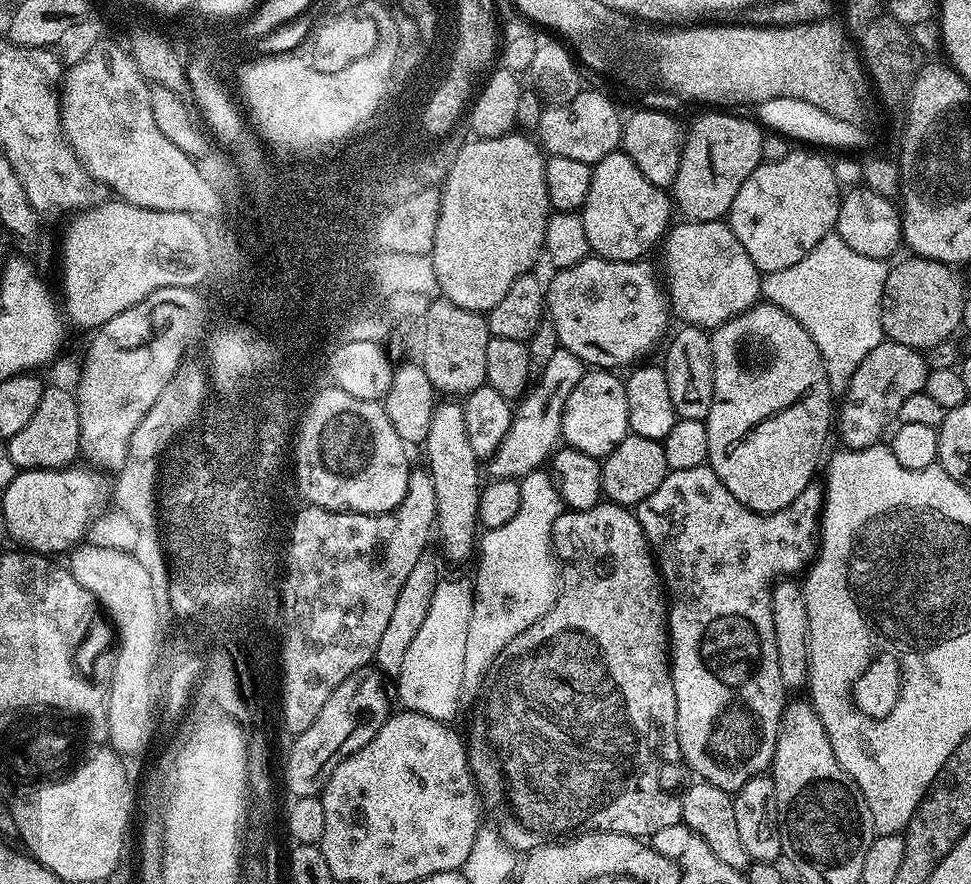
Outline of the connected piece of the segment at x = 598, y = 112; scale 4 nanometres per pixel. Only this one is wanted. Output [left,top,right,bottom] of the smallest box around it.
[539,90,622,166]

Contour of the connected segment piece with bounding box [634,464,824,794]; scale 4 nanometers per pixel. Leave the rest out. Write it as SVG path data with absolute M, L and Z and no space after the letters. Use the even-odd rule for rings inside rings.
M703 464L702 466L690 466L690 470L669 471L662 486L658 486L658 490L654 490L654 494L650 494L650 498L646 498L634 508L662 577L663 587L666 589L670 667L674 682L674 698L676 699L676 729L678 730L680 759L689 769L692 767L700 775L697 777L703 783L713 784L733 794L739 792L740 788L746 786L746 782L750 782L754 777L767 773L776 756L776 739L784 719L786 689L782 682L782 673L778 670L778 646L774 646L772 590L774 582L789 574L796 574L792 572L801 571L800 573L803 573L816 559L822 535L822 513L824 510L824 488L818 484L816 482L808 484L806 490L802 490L802 494L798 494L798 498L794 498L794 502L790 502L782 510L765 514L742 506L742 502L738 502L738 498L734 498L734 494L730 494L730 490L726 490L726 486L720 481L718 474L714 474L711 466ZM746 730L752 730L752 732L756 730L756 734L760 734L758 744L750 744L744 748L744 742L740 738L744 738ZM734 754L738 756L736 760L740 760L740 762L738 762L736 770L730 772L730 770L726 770L726 762L730 764L730 760L726 760L726 758L734 756Z

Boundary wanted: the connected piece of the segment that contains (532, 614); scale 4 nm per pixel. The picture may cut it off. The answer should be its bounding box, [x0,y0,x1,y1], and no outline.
[464,471,566,681]

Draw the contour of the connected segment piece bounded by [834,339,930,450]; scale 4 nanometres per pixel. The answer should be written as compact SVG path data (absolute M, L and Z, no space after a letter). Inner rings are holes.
M885 339L884 343L874 346L870 354L854 370L854 374L843 389L844 401L839 401L838 415L834 420L834 428L840 431L840 440L845 449L870 448L881 443L884 431L889 431L888 423L895 421L902 410L902 402L910 398L910 394L923 392L924 383L930 371L930 364L923 360L921 353L910 346L902 346L898 342Z

